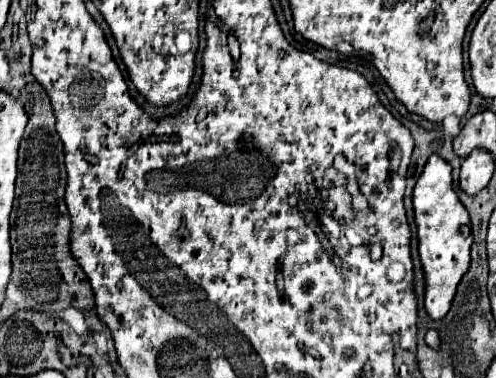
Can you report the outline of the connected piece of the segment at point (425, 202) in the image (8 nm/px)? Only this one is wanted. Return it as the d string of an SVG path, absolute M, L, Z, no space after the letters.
M431 155L417 185L413 191L413 209L417 221L417 237L419 237L419 257L425 269L425 307L433 319L445 317L455 297L457 285L463 279L465 271L471 263L471 237L461 233L463 225L469 225L469 213L459 201L453 179L451 165L439 155Z

